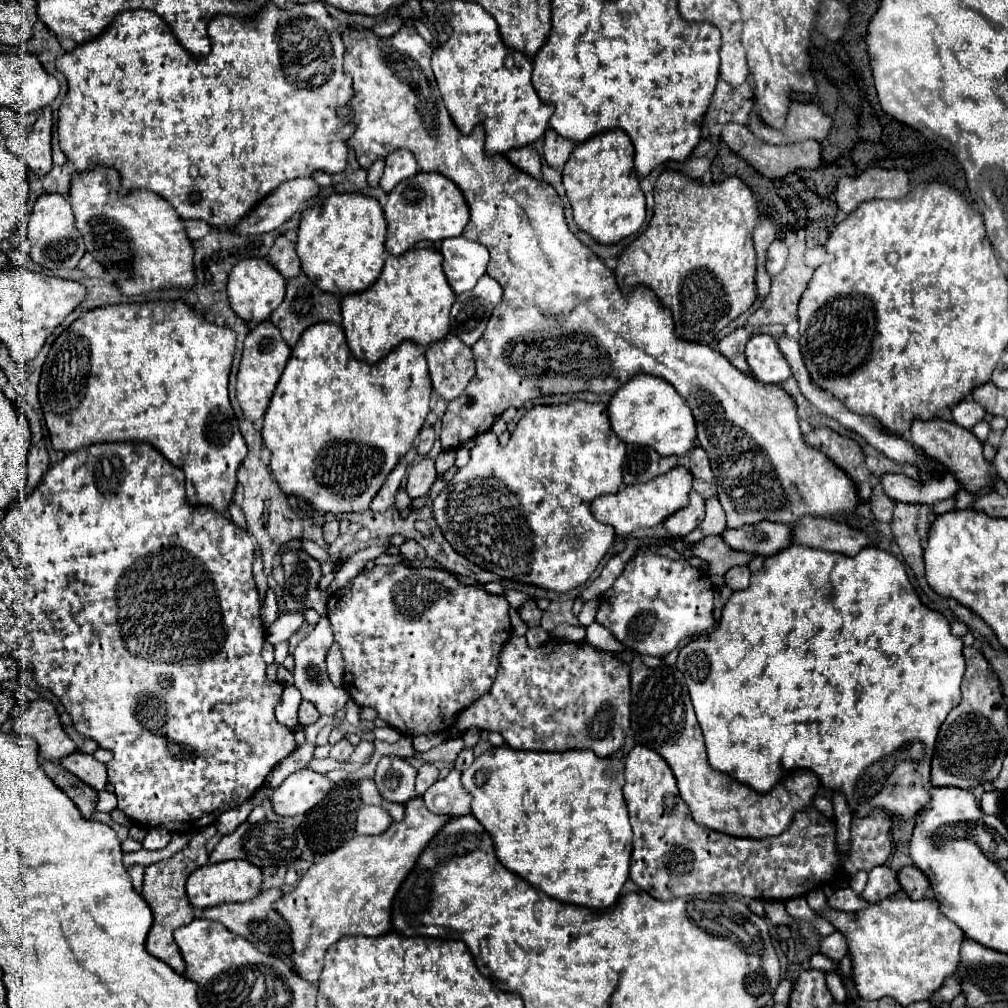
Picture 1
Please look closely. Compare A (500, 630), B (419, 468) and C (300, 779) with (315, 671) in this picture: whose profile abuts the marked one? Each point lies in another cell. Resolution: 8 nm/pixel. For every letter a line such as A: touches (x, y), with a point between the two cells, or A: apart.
A: touches (332, 627)
B: apart
C: apart

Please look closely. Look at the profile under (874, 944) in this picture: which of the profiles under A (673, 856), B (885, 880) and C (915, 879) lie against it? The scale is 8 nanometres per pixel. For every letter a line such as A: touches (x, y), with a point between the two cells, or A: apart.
A: touches (812, 890)
B: touches (885, 897)
C: touches (909, 896)

